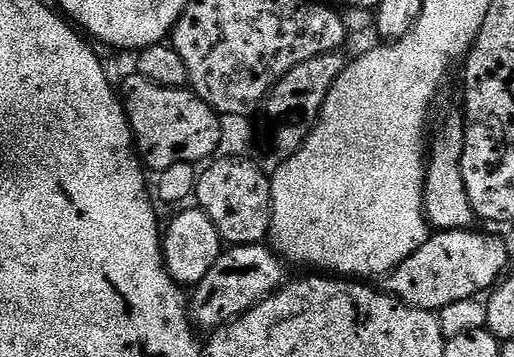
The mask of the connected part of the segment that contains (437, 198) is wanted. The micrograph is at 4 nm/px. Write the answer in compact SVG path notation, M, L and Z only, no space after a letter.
M448 115L444 124L431 136L426 151L428 172L424 178L424 213L433 228L442 231L467 231L477 222L476 213L462 181L462 153L464 152L464 116Z

